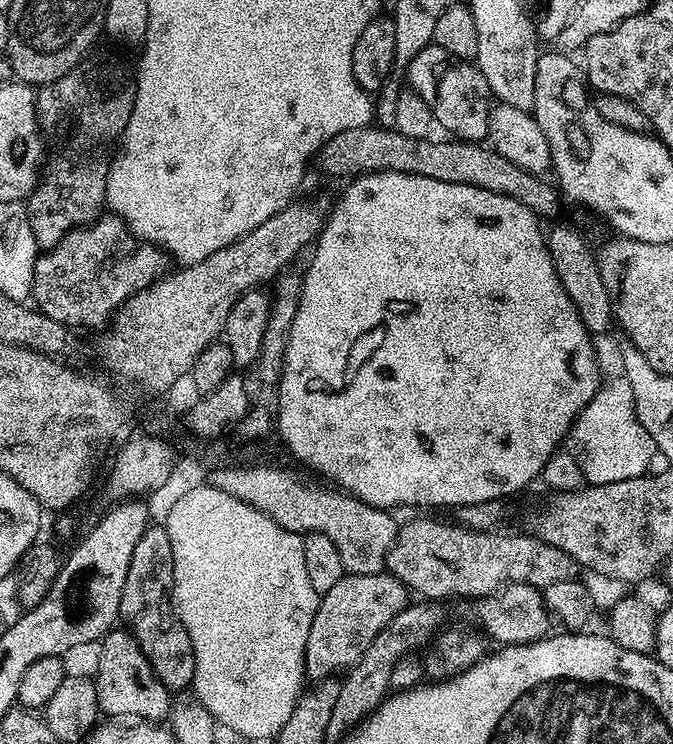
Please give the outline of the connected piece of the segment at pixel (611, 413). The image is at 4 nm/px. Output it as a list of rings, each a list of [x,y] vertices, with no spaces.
[[[623,376],[608,379],[594,398],[576,416],[566,437],[566,450],[571,454],[589,485],[606,485],[643,475],[656,456],[655,444],[646,428],[637,421],[634,392]]]

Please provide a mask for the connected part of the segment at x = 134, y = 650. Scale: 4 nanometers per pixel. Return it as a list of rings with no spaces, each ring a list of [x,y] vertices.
[[[120,626],[113,627],[99,641],[98,647],[100,657],[96,660],[94,679],[101,713],[105,717],[137,716],[157,722],[167,721],[174,703],[173,693],[162,686],[131,632]]]

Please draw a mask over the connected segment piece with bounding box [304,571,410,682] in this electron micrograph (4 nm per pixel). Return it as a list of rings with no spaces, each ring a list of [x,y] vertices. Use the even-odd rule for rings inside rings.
[[[387,571],[361,576],[345,574],[338,586],[321,595],[314,623],[310,625],[310,638],[306,638],[304,651],[307,679],[319,682],[351,668],[358,658],[362,658],[366,646],[370,646],[370,642],[374,642],[378,633],[387,626],[390,618],[408,607],[409,603],[410,589]]]

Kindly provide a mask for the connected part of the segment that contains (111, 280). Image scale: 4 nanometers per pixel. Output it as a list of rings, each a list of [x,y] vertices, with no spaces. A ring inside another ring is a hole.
[[[115,214],[101,215],[93,224],[76,228],[62,242],[41,251],[34,266],[31,299],[42,314],[73,330],[100,328],[136,292],[142,292],[165,275],[165,253],[138,239]]]

